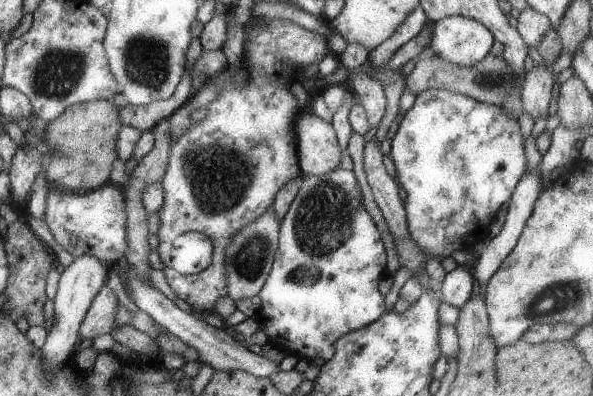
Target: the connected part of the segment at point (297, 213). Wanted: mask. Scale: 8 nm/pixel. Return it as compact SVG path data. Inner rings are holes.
M337 167L329 173L317 176L303 176L303 179L304 181L299 188L297 197L291 203L283 220L280 221L278 249L275 253L275 260L263 288L259 291L258 296L261 300L261 307L259 307L258 313L253 318L259 324L259 328L267 333L269 342L286 355L294 355L306 362L313 362L315 359L327 362L331 357L334 357L335 341L338 341L347 333L369 326L387 312L384 295L381 295L378 289L380 280L387 274L386 250L377 225L364 207L361 188L353 171Z

